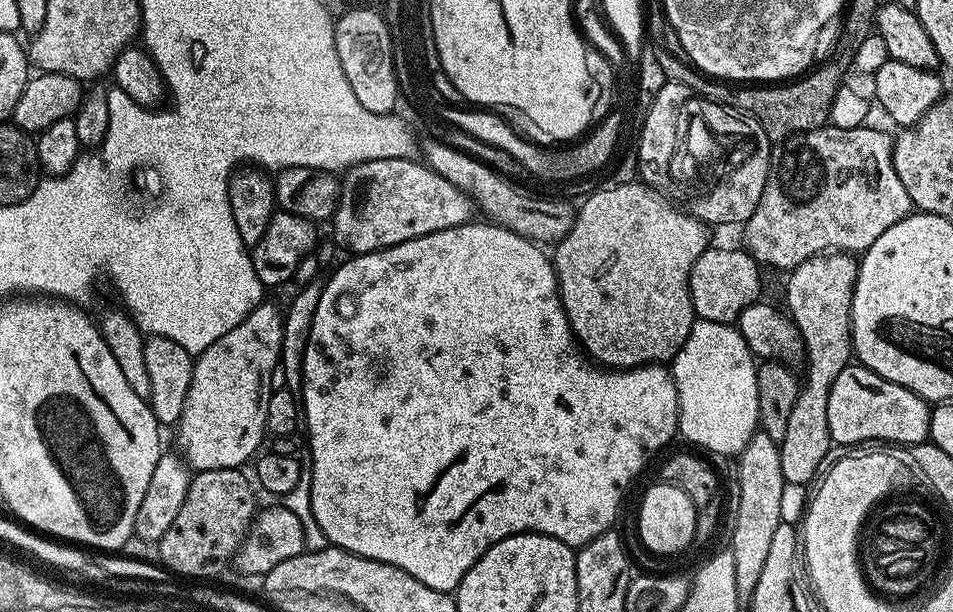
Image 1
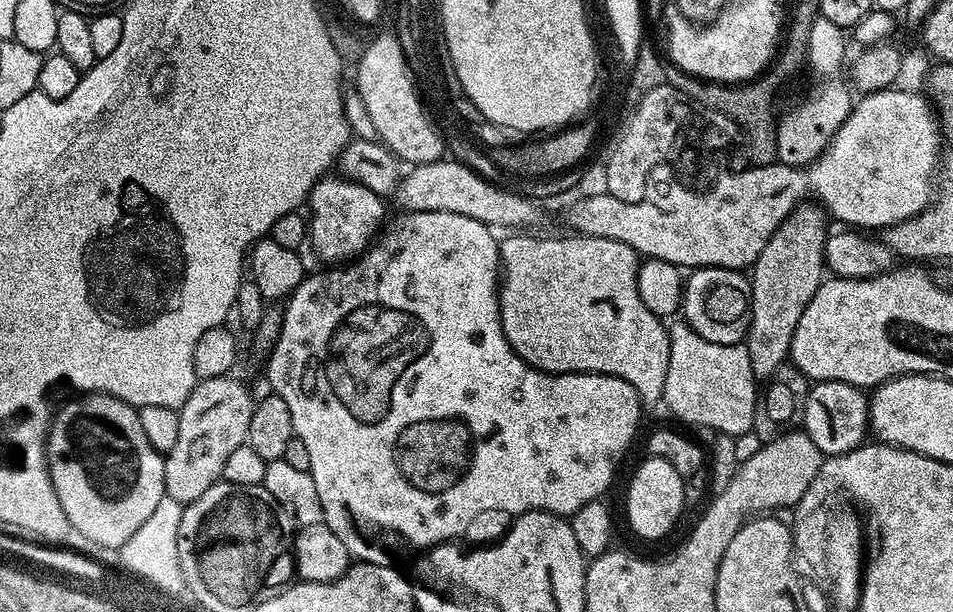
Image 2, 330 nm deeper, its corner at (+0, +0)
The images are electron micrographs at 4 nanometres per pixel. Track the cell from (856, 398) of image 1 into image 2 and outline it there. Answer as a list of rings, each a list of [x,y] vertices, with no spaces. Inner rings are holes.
[[[817,380],[809,387],[808,397],[802,405],[803,431],[807,432],[814,446],[818,446],[818,450],[823,452],[825,457],[840,456],[865,443],[870,432],[869,407],[869,397],[852,384]]]

